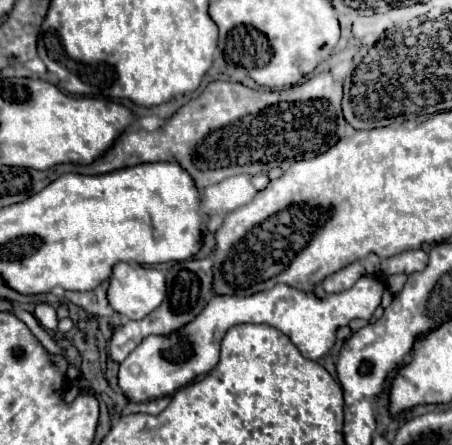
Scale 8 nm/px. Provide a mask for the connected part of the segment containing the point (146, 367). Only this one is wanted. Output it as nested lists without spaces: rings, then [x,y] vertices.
[[[362,276],[350,290],[346,290],[342,294],[328,294],[324,300],[318,300],[314,294],[300,292],[300,290],[290,288],[286,284],[276,284],[274,288],[252,294],[252,296],[214,296],[208,302],[208,306],[200,312],[200,316],[196,316],[196,320],[186,324],[180,332],[176,332],[172,336],[148,336],[148,338],[144,338],[142,344],[138,344],[128,354],[128,358],[124,362],[120,362],[118,384],[120,384],[122,392],[132,402],[146,402],[146,400],[170,396],[176,390],[180,390],[182,386],[194,382],[198,376],[206,376],[218,364],[218,360],[220,360],[220,342],[222,342],[224,334],[232,326],[240,326],[240,324],[268,324],[268,326],[280,330],[282,334],[286,334],[304,358],[320,360],[334,346],[338,326],[346,326],[354,318],[364,318],[364,320],[372,318],[374,310],[380,306],[380,298],[382,298],[384,288],[386,288],[386,284],[380,276]]]

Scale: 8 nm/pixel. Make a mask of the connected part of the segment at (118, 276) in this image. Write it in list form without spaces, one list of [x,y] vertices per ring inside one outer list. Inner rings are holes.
[[[120,262],[112,268],[108,302],[124,318],[140,320],[156,310],[166,292],[164,274],[156,268]]]

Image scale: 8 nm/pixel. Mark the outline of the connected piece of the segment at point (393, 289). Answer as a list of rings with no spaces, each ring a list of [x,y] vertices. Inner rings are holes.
[[[394,274],[386,278],[387,289],[392,294],[399,293],[402,286],[404,286],[404,282],[406,282],[406,274]]]

